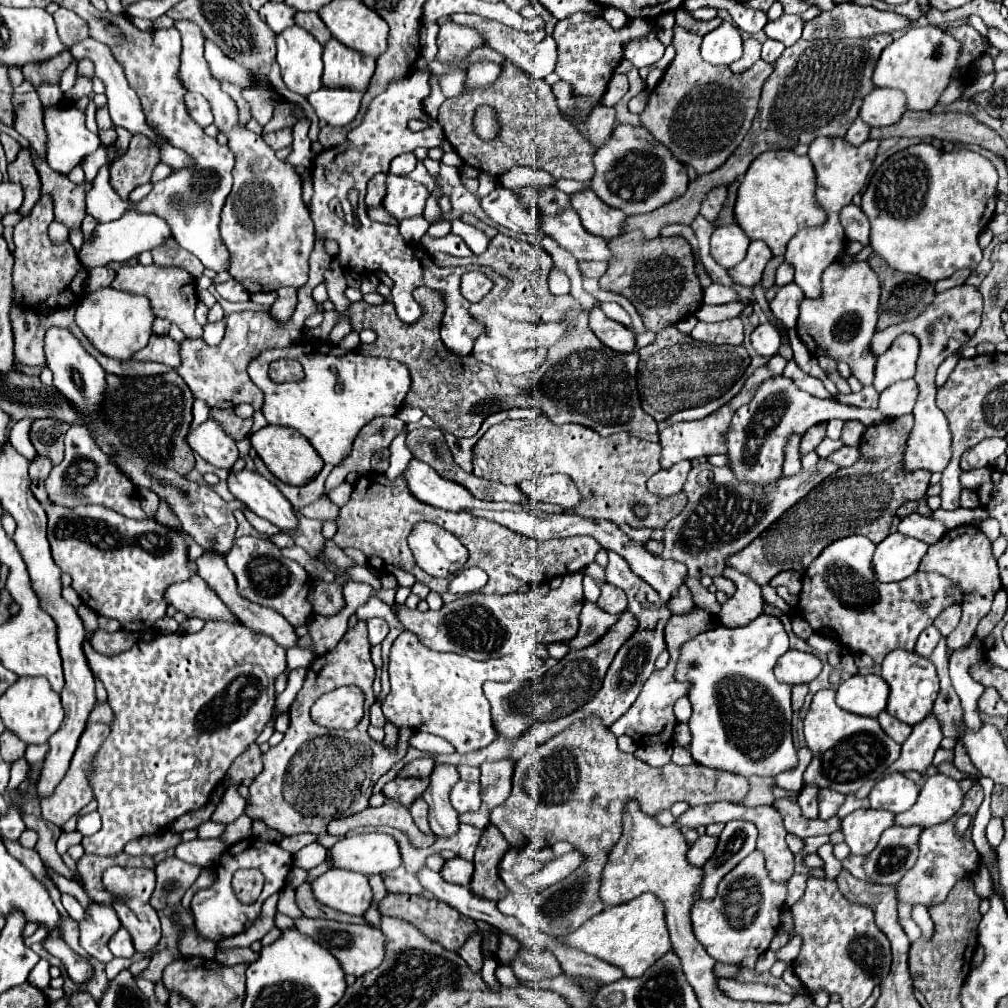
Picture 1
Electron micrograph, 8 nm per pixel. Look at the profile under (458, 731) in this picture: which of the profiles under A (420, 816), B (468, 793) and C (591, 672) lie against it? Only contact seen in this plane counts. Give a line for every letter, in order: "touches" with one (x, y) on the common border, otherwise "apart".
A: apart
B: apart
C: touches (489, 709)

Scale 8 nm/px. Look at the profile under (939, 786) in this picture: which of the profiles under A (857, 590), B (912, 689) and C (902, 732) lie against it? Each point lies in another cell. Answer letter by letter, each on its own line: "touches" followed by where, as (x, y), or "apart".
A: apart
B: apart
C: apart

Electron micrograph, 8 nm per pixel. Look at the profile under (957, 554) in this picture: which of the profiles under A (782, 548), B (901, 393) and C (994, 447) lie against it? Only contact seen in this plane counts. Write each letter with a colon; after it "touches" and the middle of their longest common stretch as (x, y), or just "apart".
A: apart
B: apart
C: apart

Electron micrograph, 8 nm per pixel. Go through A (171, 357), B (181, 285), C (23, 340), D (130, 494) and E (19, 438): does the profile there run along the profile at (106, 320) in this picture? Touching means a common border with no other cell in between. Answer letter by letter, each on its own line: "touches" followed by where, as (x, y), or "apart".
A: touches (143, 346)
B: touches (136, 294)
C: touches (73, 314)
D: apart
E: apart

